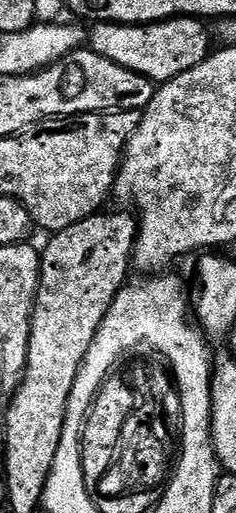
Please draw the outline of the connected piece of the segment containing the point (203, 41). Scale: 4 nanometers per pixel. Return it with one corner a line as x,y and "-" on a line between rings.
171,17
155,24
115,24
96,21
87,32
90,51
119,66
149,77
156,84
171,81
210,55
209,32
198,17

